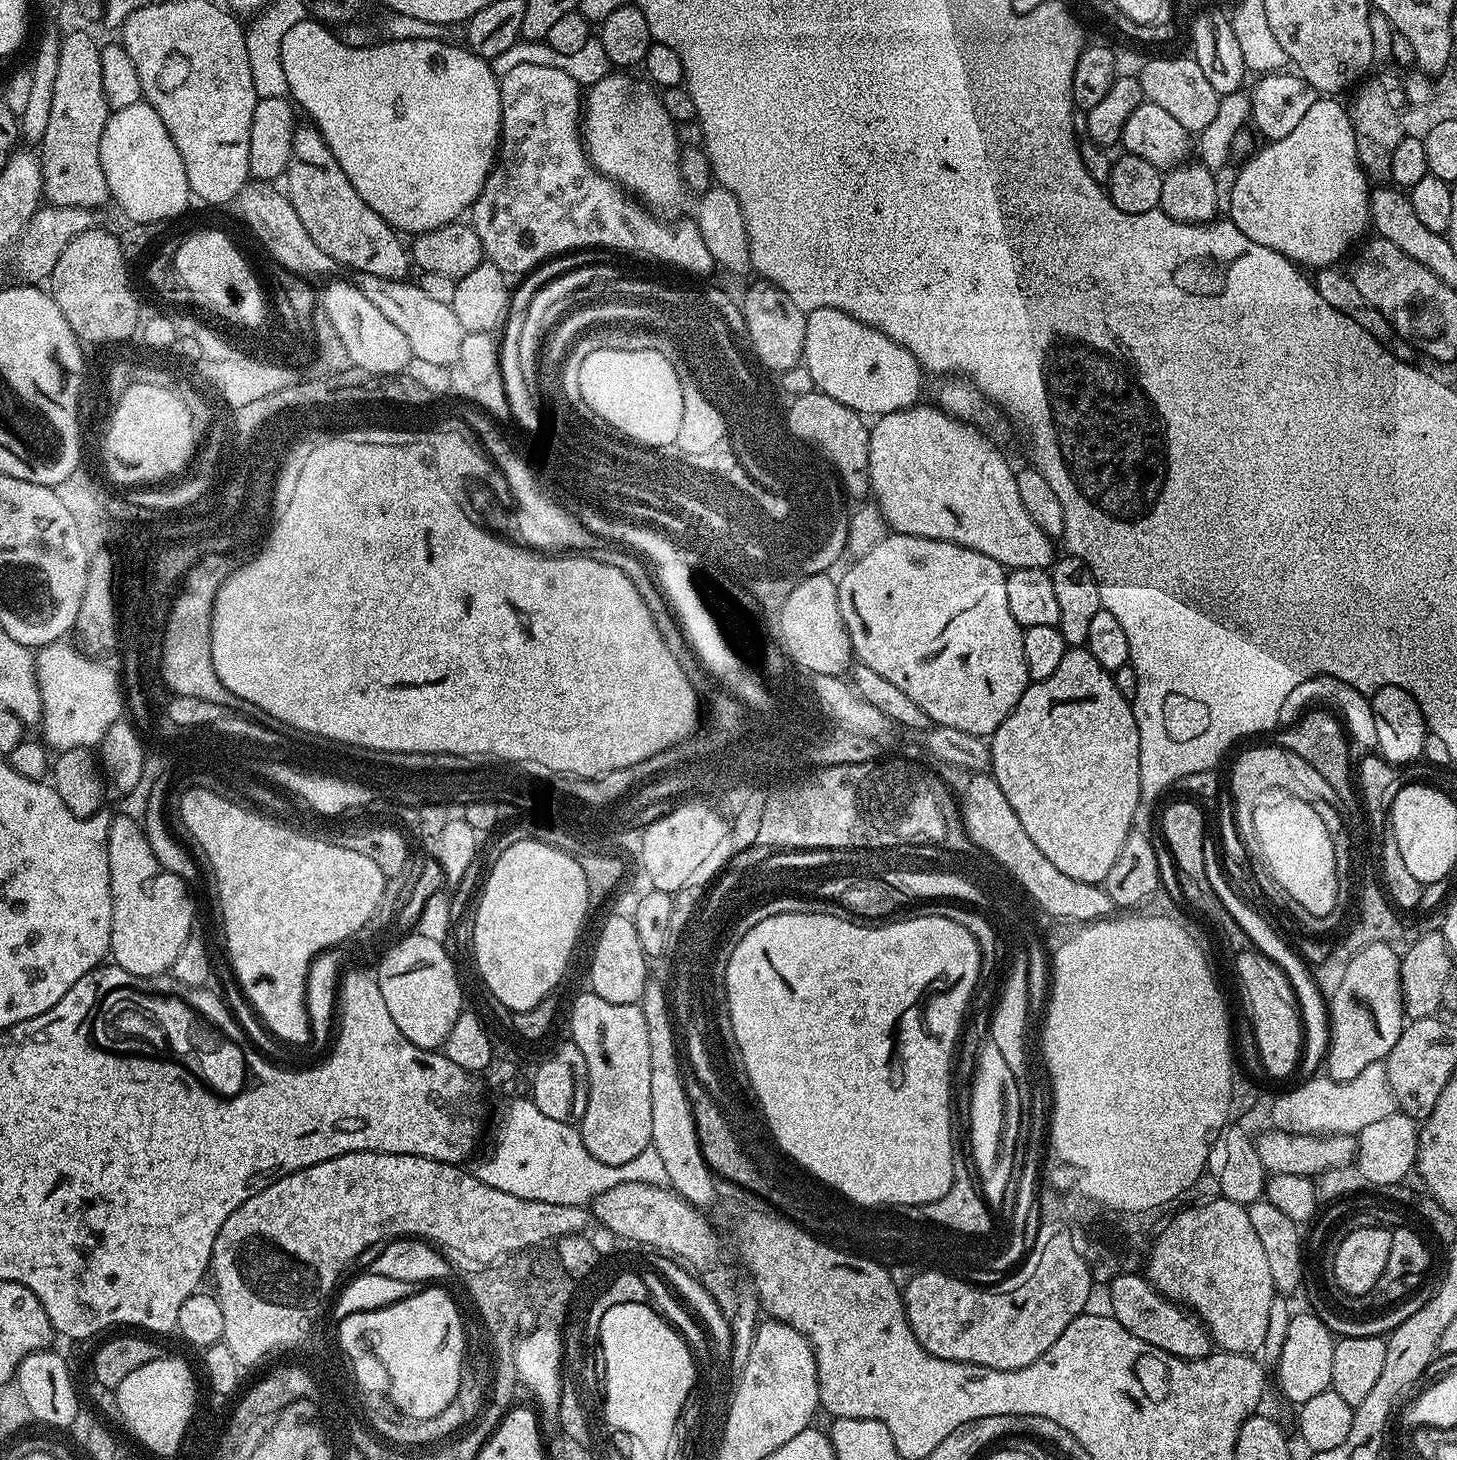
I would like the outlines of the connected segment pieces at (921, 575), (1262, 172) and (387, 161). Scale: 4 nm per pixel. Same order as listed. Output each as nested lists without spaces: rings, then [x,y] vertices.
[[[889,534],[885,540],[878,542],[870,554],[859,557],[856,564],[844,577],[839,577],[838,606],[842,610],[842,618],[846,622],[846,630],[850,634],[850,642],[855,659],[861,664],[870,666],[874,674],[882,674],[886,682],[894,682],[898,690],[905,692],[913,702],[918,702],[928,716],[929,721],[936,726],[950,726],[954,730],[966,730],[966,734],[991,737],[993,732],[1002,726],[1002,722],[1018,706],[1018,698],[1029,686],[1028,671],[1026,670],[1026,654],[1022,654],[1022,638],[1024,629],[1010,614],[1010,602],[1006,602],[1006,578],[1008,572],[994,558],[986,558],[986,554],[978,554],[969,548],[951,544],[949,540],[931,540],[921,536],[902,536]]]
[[[1317,98],[1302,122],[1298,122],[1286,138],[1265,143],[1265,148],[1257,147],[1241,166],[1232,184],[1232,193],[1226,196],[1227,215],[1250,242],[1258,242],[1258,246],[1266,246],[1293,264],[1311,270],[1339,265],[1352,243],[1364,231],[1369,231],[1372,219],[1368,205],[1370,180],[1359,162],[1349,109],[1336,100],[1339,99]]]
[[[305,18],[294,22],[286,35],[282,37],[282,58],[286,61],[286,82],[288,96],[298,105],[299,111],[312,116],[311,123],[322,134],[326,146],[334,154],[338,166],[342,166],[342,174],[350,178],[350,186],[391,227],[401,234],[419,234],[440,228],[461,219],[460,216],[471,209],[472,203],[478,198],[482,186],[486,182],[492,165],[498,155],[500,142],[500,81],[492,72],[492,65],[487,60],[468,51],[467,47],[456,44],[444,44],[438,40],[394,40],[385,39],[385,44],[365,43],[363,46],[349,44],[335,36],[333,29],[320,23],[315,18]]]

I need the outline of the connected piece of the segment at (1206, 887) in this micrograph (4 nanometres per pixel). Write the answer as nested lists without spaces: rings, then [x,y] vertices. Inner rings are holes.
[[[1182,798],[1180,802],[1172,803],[1162,814],[1160,835],[1166,842],[1171,856],[1175,860],[1177,871],[1181,875],[1183,901],[1186,904],[1189,903],[1194,909],[1218,920],[1224,932],[1230,950],[1229,953],[1236,955],[1238,953],[1249,952],[1253,949],[1251,938],[1238,926],[1226,908],[1222,906],[1221,900],[1214,893],[1210,880],[1206,878],[1203,847],[1208,843],[1208,836],[1206,836],[1206,820],[1199,806],[1201,807],[1199,803],[1186,798]]]

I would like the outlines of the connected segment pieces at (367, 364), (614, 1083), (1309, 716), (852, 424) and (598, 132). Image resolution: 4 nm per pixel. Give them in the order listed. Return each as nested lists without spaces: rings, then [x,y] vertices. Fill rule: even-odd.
[[[332,278],[319,293],[318,300],[322,305],[322,316],[326,319],[327,327],[338,330],[338,335],[342,338],[342,343],[346,348],[351,363],[357,368],[368,371],[374,375],[394,375],[403,373],[407,369],[408,363],[412,361],[412,351],[410,342],[406,342],[406,337],[402,335],[402,330],[390,322],[390,318],[382,315],[382,310],[378,306],[373,306],[366,299],[366,294],[358,290],[358,286],[352,284],[348,278]]]
[[[639,1003],[620,1004],[620,1034],[608,1038],[602,1056],[600,1056],[600,1060],[594,1060],[594,1064],[592,1064],[594,1068],[590,1069],[590,1066],[586,1066],[588,1071],[588,1101],[586,1102],[586,1114],[578,1122],[578,1127],[586,1150],[590,1150],[590,1154],[594,1154],[594,1158],[598,1158],[598,1162],[606,1162],[610,1166],[622,1166],[626,1162],[630,1162],[630,1158],[638,1158],[638,1154],[642,1154],[642,1150],[649,1148],[652,1142],[650,1120],[650,1045],[647,1037],[646,1019],[643,1017],[643,1010]],[[610,1054],[614,1056],[614,1060],[618,1060],[616,1058],[618,1054],[622,1056],[622,1060],[626,1056],[630,1066],[626,1066],[626,1068],[610,1066],[610,1060],[612,1060]]]
[[[1324,708],[1309,709],[1292,725],[1283,727],[1274,742],[1280,748],[1288,749],[1300,762],[1306,762],[1334,792],[1333,797],[1345,808],[1352,808],[1358,801],[1352,775],[1350,740],[1343,723]]]
[[[819,390],[795,397],[791,403],[788,414],[786,410],[787,431],[795,439],[815,449],[831,465],[843,491],[849,497],[864,495],[867,497],[872,491],[872,483],[870,482],[870,438],[868,437],[870,428],[865,417],[850,410],[850,406],[842,406],[842,402],[830,398],[825,392]]]
[[[616,70],[587,89],[582,100],[584,151],[602,175],[615,180],[649,212],[661,218],[676,218],[684,208],[678,125],[666,114],[660,92],[641,80]]]

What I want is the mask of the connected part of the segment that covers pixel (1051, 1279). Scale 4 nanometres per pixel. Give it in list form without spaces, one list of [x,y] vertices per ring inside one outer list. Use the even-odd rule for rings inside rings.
[[[1060,1238],[1060,1246],[1056,1246],[1056,1248],[1060,1248],[1060,1250],[1054,1250],[1056,1252],[1054,1256],[1060,1256],[1060,1258],[1052,1266],[1044,1266],[1044,1268],[1040,1266],[1038,1272],[1034,1274],[1032,1316],[1026,1314],[1022,1318],[1006,1318],[1006,1316],[1002,1318],[1002,1312],[990,1312],[990,1310],[1004,1310],[1010,1304],[1010,1300],[1002,1298],[1002,1292],[998,1296],[995,1286],[982,1286],[982,1294],[978,1296],[976,1294],[977,1285],[974,1283],[948,1276],[942,1272],[917,1271],[913,1280],[905,1284],[902,1289],[904,1309],[908,1315],[912,1333],[927,1352],[943,1360],[977,1364],[1003,1372],[1030,1366],[1030,1362],[1042,1358],[1042,1354],[1046,1354],[1046,1350],[1050,1350],[1050,1346],[1054,1346],[1054,1342],[1058,1342],[1062,1330],[1066,1330],[1066,1326],[1070,1326],[1070,1322],[1074,1322],[1074,1318],[1085,1315],[1087,1308],[1084,1307],[1087,1306],[1088,1299],[1092,1296],[1092,1288],[1094,1289],[1092,1269],[1081,1251],[1078,1248],[1070,1248],[1070,1244],[1064,1238]]]

